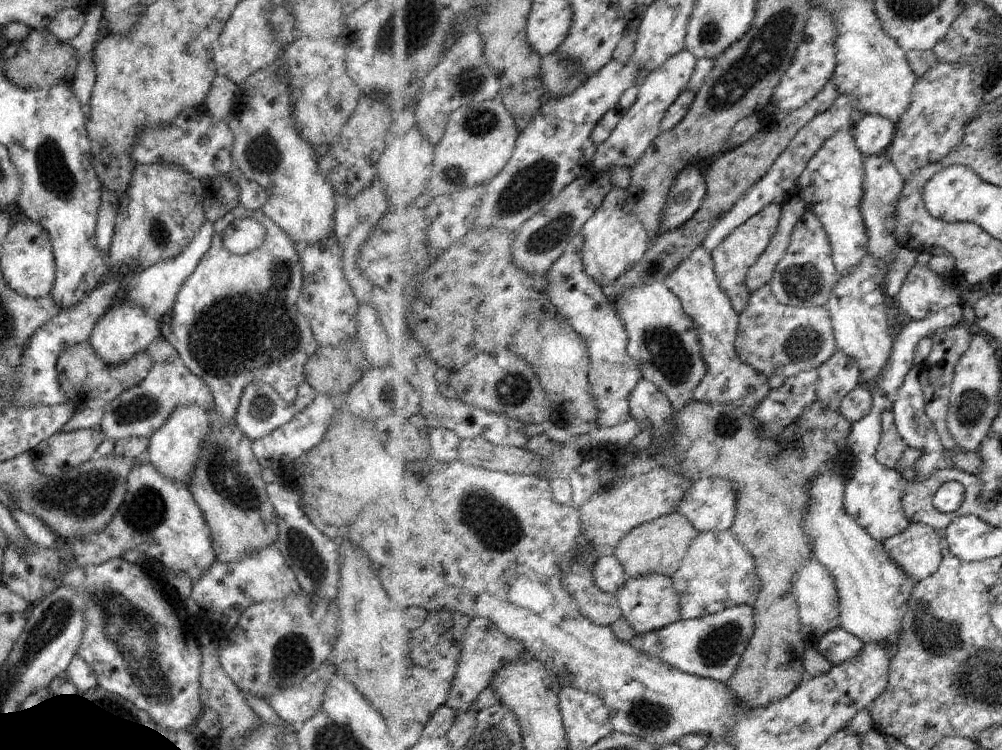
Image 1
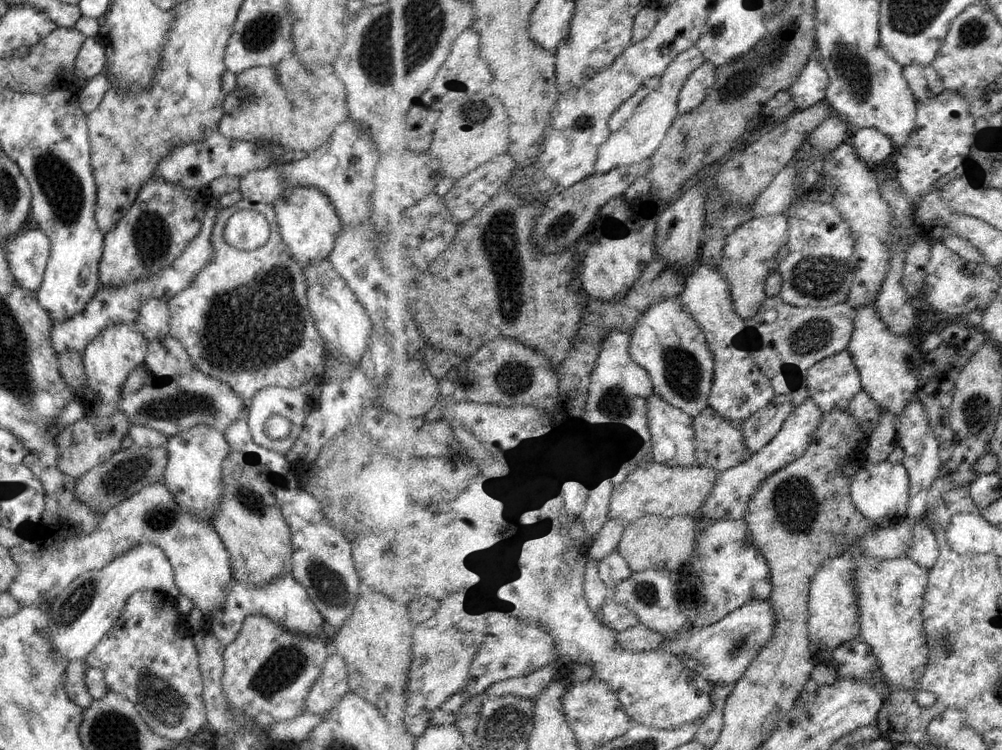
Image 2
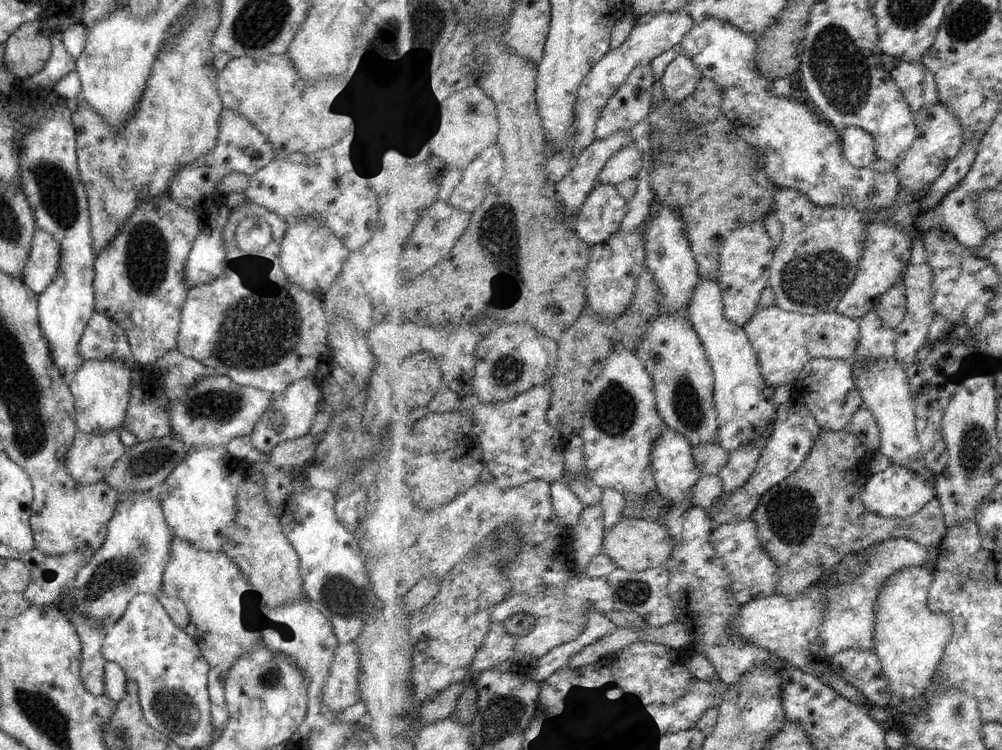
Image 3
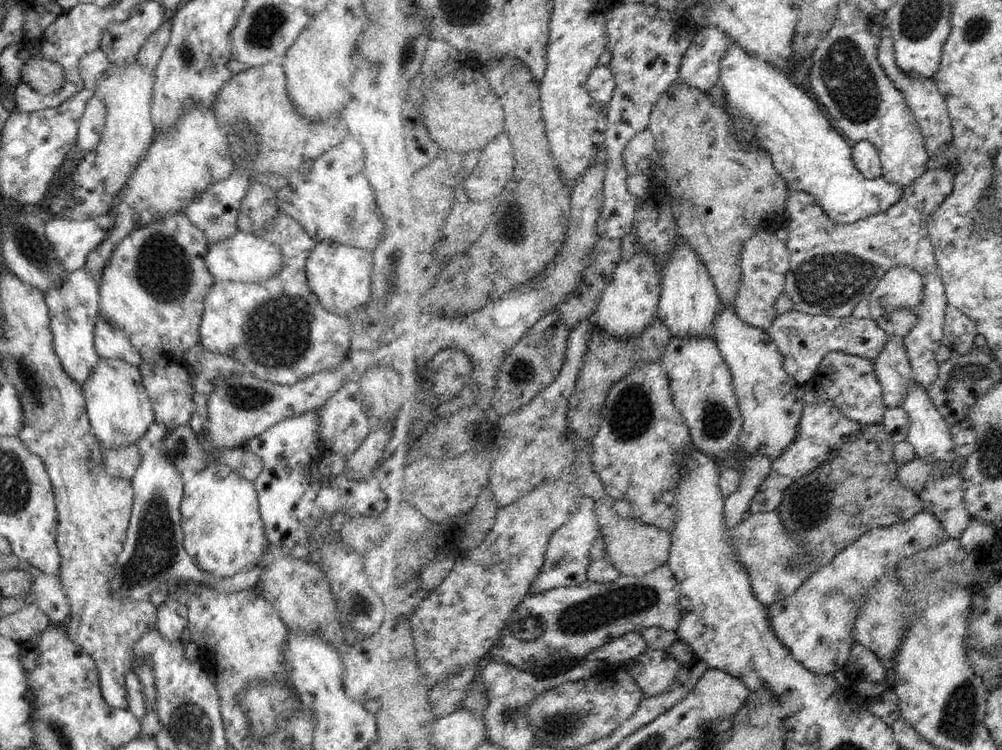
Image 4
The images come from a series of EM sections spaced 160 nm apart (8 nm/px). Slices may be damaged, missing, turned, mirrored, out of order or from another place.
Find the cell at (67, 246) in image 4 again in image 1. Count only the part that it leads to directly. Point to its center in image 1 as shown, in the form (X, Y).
(26, 259)

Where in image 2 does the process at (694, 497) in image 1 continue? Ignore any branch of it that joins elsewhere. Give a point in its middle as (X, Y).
(731, 499)

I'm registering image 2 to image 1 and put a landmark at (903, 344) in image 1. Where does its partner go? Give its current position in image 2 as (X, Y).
(909, 336)

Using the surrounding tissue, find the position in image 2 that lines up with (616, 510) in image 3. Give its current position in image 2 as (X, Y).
(629, 500)

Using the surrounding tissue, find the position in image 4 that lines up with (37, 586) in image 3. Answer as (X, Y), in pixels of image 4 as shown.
(48, 595)

